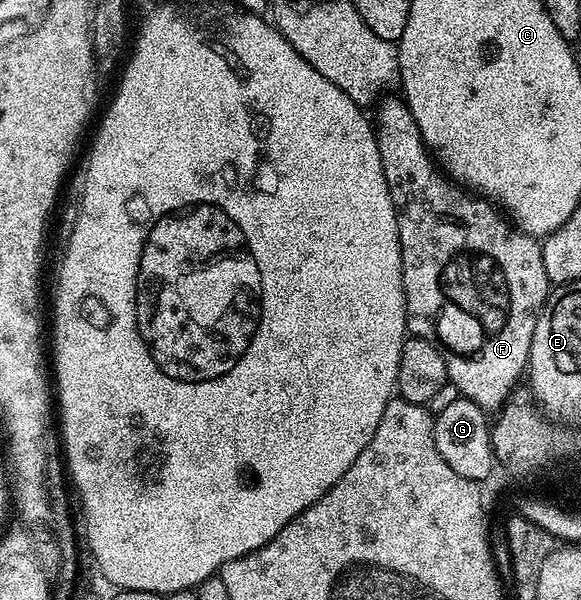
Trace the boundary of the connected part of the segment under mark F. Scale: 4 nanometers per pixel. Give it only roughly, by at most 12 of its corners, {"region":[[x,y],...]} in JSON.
{"region":[[403,99],[374,115],[408,332],[503,409],[541,241],[453,183]]}

